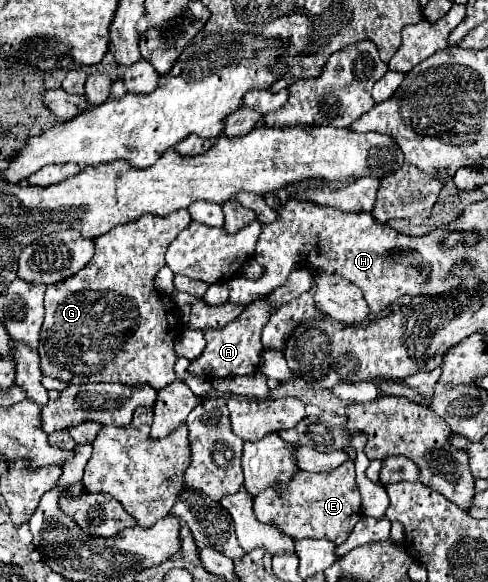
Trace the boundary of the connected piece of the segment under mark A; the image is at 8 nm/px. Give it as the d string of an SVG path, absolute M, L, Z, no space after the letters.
M295 271L289 281L285 285L281 285L279 289L275 289L273 293L269 293L265 299L259 299L259 301L253 301L251 305L247 305L243 309L243 313L229 321L225 327L221 329L207 329L203 331L205 333L205 341L207 341L207 347L205 351L191 361L187 373L189 375L205 375L205 377L235 377L235 375L251 375L257 371L257 365L259 365L259 355L263 353L263 345L261 345L261 331L263 327L267 325L273 309L297 299L301 293L305 293L305 289L311 287L311 275L309 273L303 273L303 271Z

